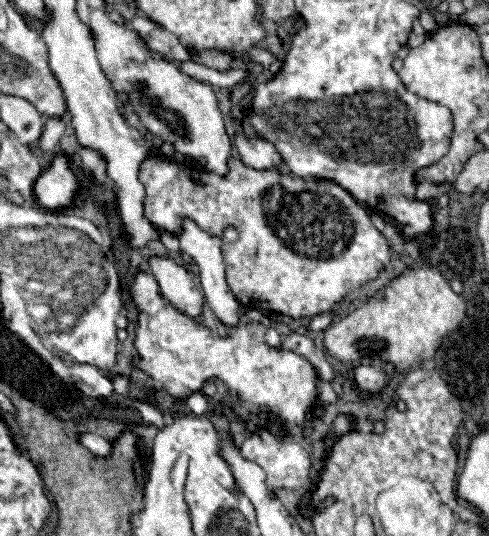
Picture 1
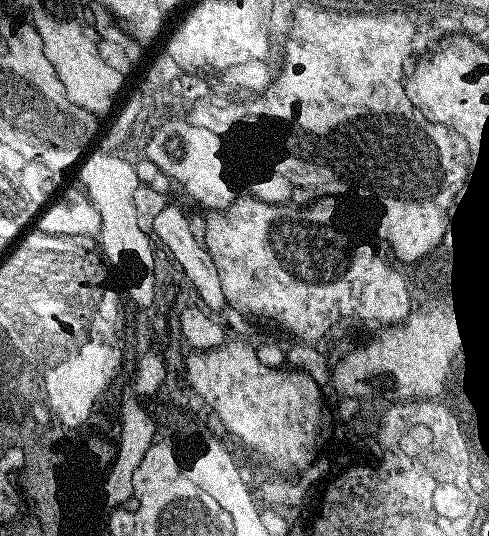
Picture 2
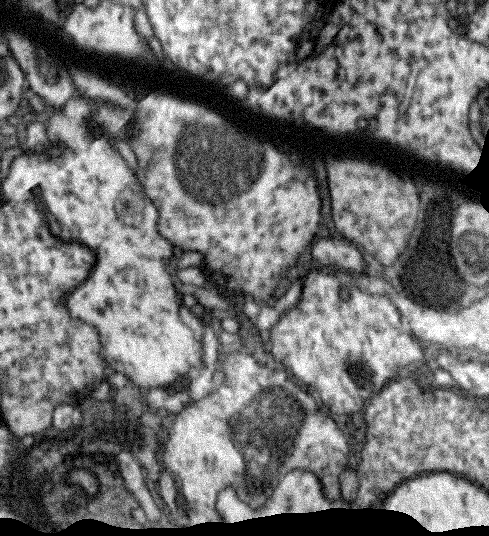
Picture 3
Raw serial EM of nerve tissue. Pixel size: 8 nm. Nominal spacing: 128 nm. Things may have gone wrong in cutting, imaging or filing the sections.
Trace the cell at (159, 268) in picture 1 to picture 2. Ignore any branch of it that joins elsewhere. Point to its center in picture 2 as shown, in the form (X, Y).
(199, 331)

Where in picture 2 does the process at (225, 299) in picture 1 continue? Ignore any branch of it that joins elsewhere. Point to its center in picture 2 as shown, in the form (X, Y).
(171, 226)

